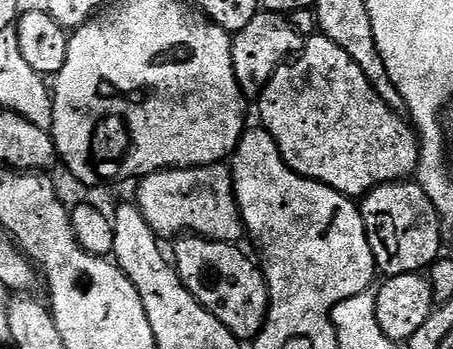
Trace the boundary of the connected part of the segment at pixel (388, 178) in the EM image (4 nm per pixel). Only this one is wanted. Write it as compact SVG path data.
M322 34L314 35L306 37L303 51L294 59L279 65L257 100L262 127L279 147L281 158L297 174L352 198L365 196L378 184L393 184L414 177L415 167L419 165L419 141L412 125L380 98L361 66L337 42Z

